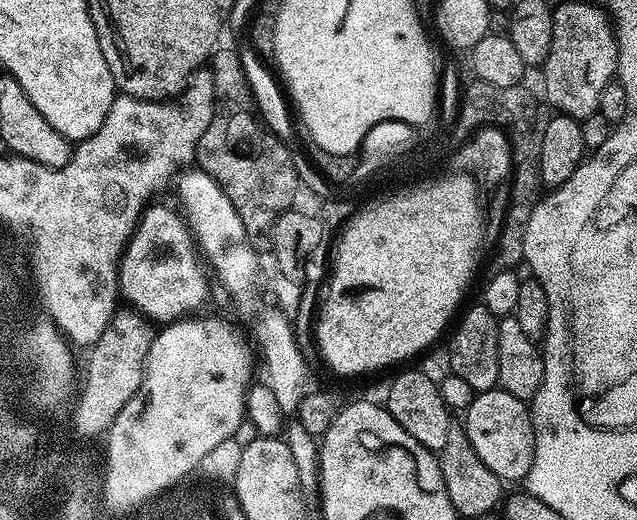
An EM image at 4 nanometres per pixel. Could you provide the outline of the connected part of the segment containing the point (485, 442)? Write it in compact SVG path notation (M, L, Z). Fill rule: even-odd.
M500 387L478 392L474 400L481 403L481 407L477 407L477 411L465 411L463 426L468 435L473 435L473 419L477 419L477 435L481 435L481 439L473 439L471 445L476 451L485 451L480 460L504 482L524 480L530 471L525 463L534 461L534 429L530 406ZM501 451L517 451L517 455L501 455ZM517 467L521 467L521 471L517 471Z

